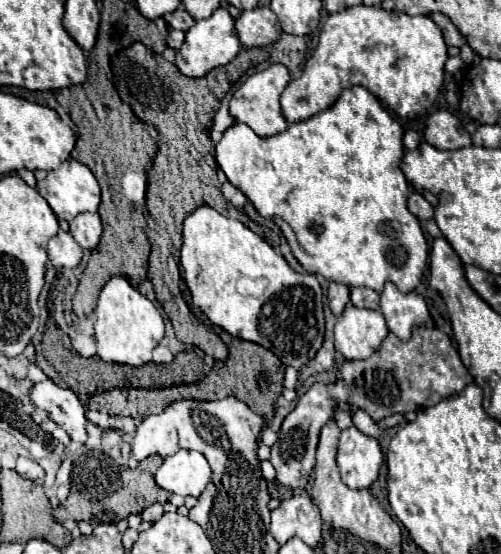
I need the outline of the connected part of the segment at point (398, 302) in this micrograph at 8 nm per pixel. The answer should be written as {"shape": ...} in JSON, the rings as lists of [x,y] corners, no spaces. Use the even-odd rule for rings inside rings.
{"shape":[[[391,281],[385,283],[379,305],[389,331],[393,331],[401,341],[407,341],[407,337],[411,337],[411,329],[427,323],[429,319],[429,309],[423,295],[415,291],[401,293]]]}

